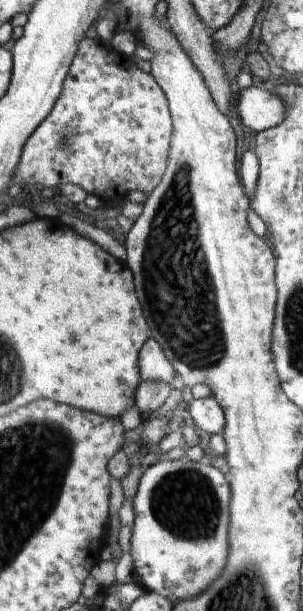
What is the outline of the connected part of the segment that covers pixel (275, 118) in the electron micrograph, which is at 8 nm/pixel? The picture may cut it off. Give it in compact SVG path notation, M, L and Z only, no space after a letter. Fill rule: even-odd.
M249 86L236 93L235 109L243 125L253 133L275 127L285 119L287 107L283 99L261 87Z

